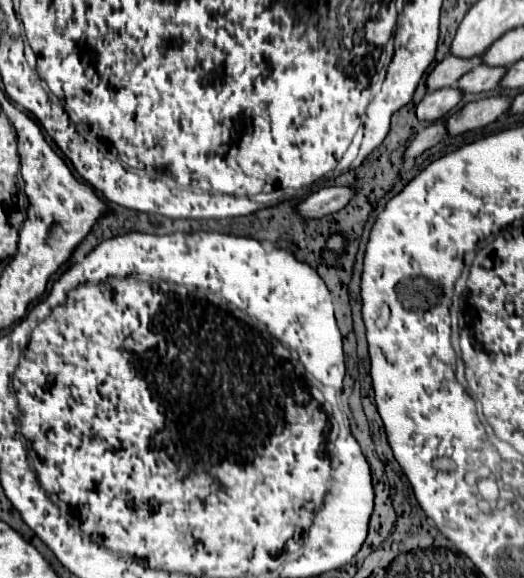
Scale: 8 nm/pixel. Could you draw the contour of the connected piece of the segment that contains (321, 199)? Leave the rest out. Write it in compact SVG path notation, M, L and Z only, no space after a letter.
M323 187L317 193L309 195L297 209L303 217L325 217L341 211L355 197L355 187Z

